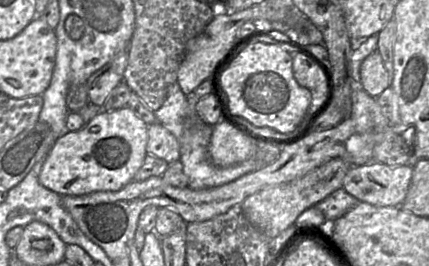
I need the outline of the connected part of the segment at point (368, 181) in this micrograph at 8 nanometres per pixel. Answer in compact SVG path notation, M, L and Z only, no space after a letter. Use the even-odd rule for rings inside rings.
M371 162L351 167L342 188L360 202L399 207L407 195L412 175L413 167L410 165L389 166Z

